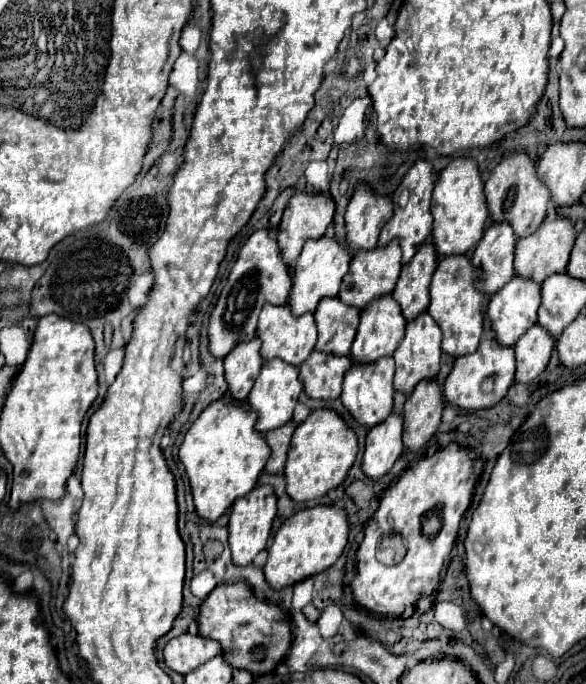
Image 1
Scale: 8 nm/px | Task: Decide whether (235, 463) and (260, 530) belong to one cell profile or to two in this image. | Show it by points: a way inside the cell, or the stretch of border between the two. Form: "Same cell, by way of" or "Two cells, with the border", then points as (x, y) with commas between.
Two cells, with the border (228, 513), (228, 511), (230, 511), (231, 506), (236, 502), (236, 499), (239, 499), (240, 497), (245, 497), (255, 486), (257, 486), (257, 484)

